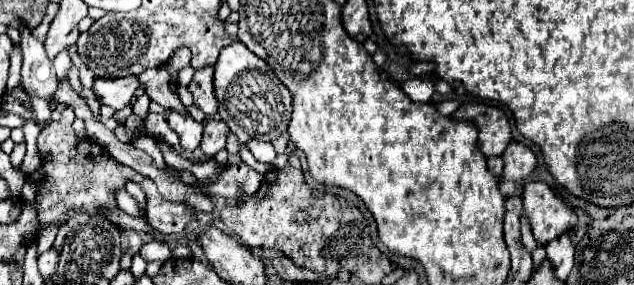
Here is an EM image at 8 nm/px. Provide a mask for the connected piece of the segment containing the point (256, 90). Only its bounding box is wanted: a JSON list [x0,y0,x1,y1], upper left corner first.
[214,41,292,167]

